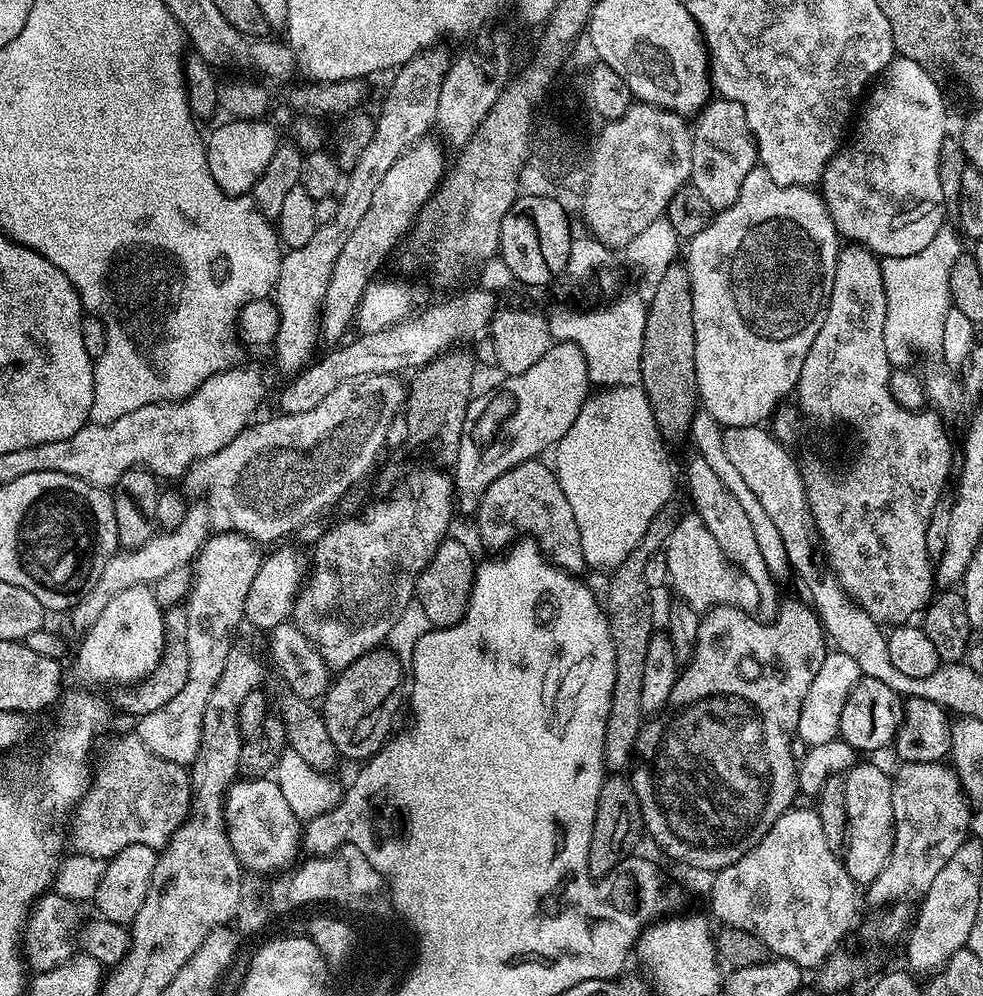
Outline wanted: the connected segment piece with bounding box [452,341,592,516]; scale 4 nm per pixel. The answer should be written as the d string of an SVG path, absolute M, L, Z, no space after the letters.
M557 341L529 370L505 377L494 390L473 397L468 403L462 436L459 438L458 458L452 465L454 504L457 511L473 515L482 494L495 478L524 461L537 459L547 449L553 449L567 430L570 430L575 418L578 418L590 395L591 384L580 348L575 343Z

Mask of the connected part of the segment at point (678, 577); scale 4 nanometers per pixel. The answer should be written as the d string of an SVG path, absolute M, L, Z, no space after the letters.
M695 514L681 515L679 522L674 526L674 534L670 534L668 539L667 552L668 576L672 579L673 586L676 587L675 595L684 600L690 607L697 610L707 610L715 608L718 604L728 604L732 608L740 608L749 614L755 613L759 609L760 599L758 598L758 589L754 587L754 582L750 582L750 578L746 578L739 568L735 568L724 557L722 546L718 546L718 542L714 542L714 534L710 534L710 530L706 530L700 516Z

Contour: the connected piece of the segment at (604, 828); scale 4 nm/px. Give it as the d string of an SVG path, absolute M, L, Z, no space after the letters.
M608 774L605 775L604 781L602 782L602 790L598 794L598 802L596 803L596 813L594 814L594 830L590 834L590 854L588 855L588 873L590 873L594 878L603 878L608 875L608 873L613 872L620 863L628 856L633 855L637 851L636 848L640 844L640 836L642 840L642 833L644 832L644 819L640 817L640 807L638 806L638 798L634 794L634 786L632 785L631 779L624 774Z

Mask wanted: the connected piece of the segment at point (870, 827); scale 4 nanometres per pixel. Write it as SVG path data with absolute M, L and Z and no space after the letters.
M857 763L847 770L845 782L846 818L848 839L842 851L844 869L857 886L867 886L882 874L890 858L890 850L896 837L894 802L892 801L893 777L888 776L876 764Z

